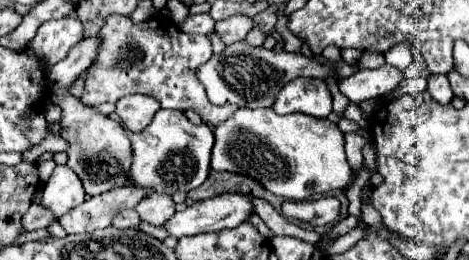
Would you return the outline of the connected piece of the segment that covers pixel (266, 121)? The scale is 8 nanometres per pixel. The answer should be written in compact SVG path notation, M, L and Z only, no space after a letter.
M239 109L231 119L215 127L215 147L211 153L213 171L243 173L279 197L305 201L311 195L321 195L335 189L345 189L353 181L353 169L345 155L345 135L329 119L315 119L309 115L291 113L287 117L275 115L273 109Z

